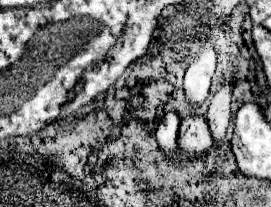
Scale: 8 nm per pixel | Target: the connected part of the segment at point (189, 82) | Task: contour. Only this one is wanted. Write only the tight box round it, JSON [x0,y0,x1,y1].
[184,46,218,104]

